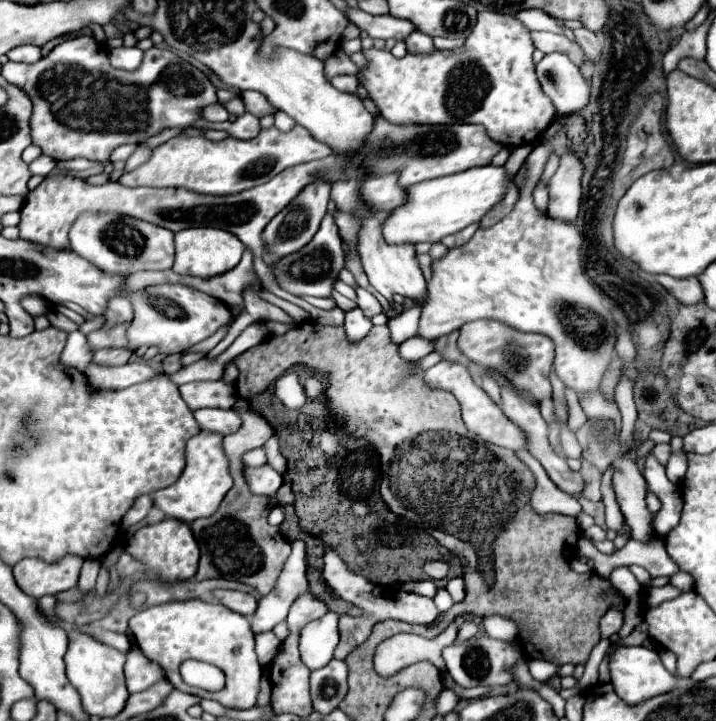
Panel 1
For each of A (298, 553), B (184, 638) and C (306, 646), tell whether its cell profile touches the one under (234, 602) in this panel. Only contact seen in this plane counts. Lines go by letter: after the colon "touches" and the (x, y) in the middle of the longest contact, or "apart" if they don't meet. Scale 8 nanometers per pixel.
A: touches (255, 608)
B: touches (233, 610)
C: apart

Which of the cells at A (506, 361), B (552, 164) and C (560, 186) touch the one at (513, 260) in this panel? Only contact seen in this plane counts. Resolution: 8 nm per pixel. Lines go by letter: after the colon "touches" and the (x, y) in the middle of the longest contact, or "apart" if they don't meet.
A: touches (516, 330)
B: touches (544, 165)
C: touches (558, 219)

